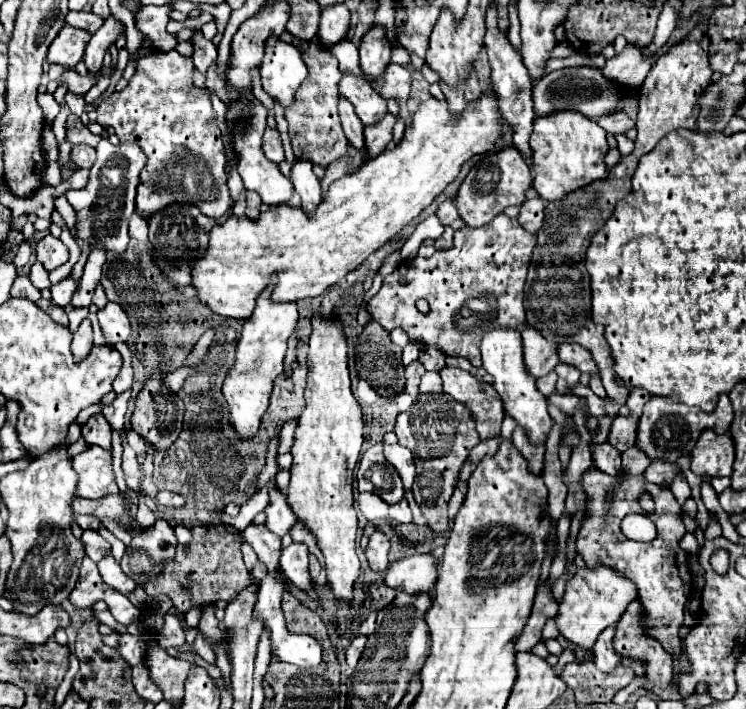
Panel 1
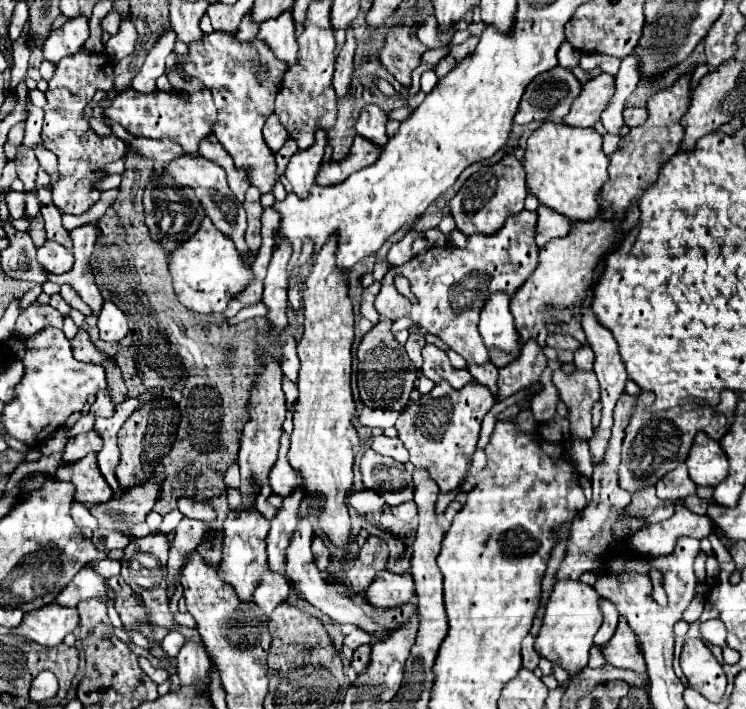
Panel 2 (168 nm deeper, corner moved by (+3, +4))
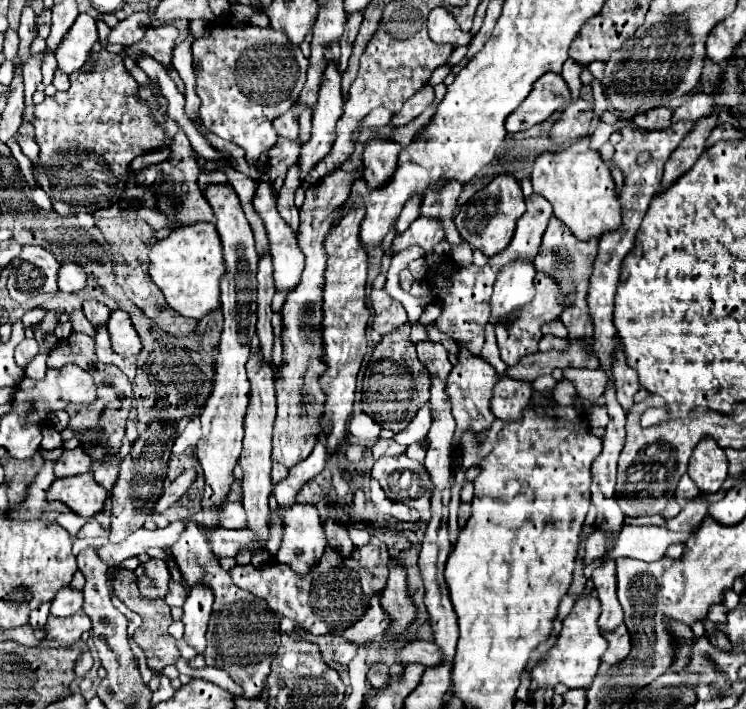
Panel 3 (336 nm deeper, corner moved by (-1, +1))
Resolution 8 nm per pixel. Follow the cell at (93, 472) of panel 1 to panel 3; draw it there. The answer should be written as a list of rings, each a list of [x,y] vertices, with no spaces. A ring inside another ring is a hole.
[[[91,472],[59,478],[51,484],[47,492],[47,500],[61,500],[81,516],[95,516],[97,512],[101,512],[107,498],[109,492],[103,486],[95,484]]]

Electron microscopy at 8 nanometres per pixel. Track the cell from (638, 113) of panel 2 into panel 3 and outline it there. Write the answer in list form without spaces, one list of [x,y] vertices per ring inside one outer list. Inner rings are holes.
[[[653,108],[645,114],[637,114],[633,122],[643,130],[665,130],[671,126],[671,114],[669,108]]]

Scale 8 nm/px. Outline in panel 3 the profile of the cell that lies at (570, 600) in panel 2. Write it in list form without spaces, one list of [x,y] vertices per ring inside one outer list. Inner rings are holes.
[[[583,594],[577,598],[573,604],[573,610],[569,616],[563,620],[563,630],[559,632],[555,646],[537,662],[537,666],[531,672],[531,692],[537,688],[549,688],[559,682],[563,682],[569,688],[589,688],[599,664],[601,656],[607,650],[607,640],[603,638],[601,630],[597,628],[597,618],[599,618],[599,600],[591,594]]]

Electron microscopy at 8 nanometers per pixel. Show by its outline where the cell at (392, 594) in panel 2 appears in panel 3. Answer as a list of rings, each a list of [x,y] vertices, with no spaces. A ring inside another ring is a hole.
[[[377,592],[377,596],[371,598],[371,604],[367,608],[367,612],[363,614],[361,620],[357,620],[351,628],[343,630],[343,638],[363,644],[367,640],[373,640],[375,636],[383,634],[389,628],[391,618],[383,612],[383,606],[379,604],[379,596],[383,596],[383,592]]]

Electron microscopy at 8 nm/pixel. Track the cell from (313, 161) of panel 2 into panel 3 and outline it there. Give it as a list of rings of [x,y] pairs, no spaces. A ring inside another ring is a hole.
[[[331,60],[327,64],[321,90],[319,90],[319,102],[313,110],[313,134],[307,144],[301,148],[299,156],[299,174],[301,182],[315,164],[325,158],[335,142],[335,126],[337,120],[343,114],[343,100],[341,100],[341,74],[337,72],[337,64]]]

